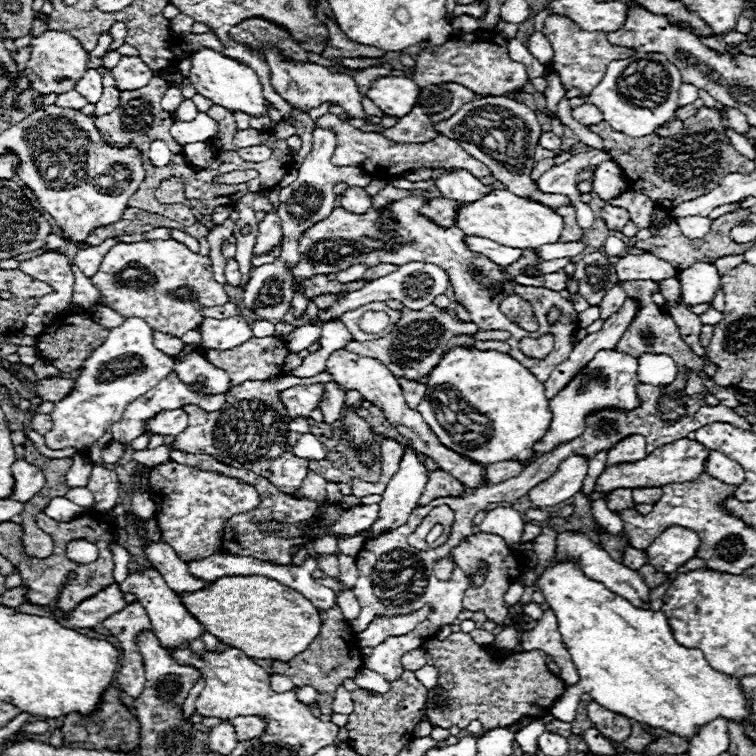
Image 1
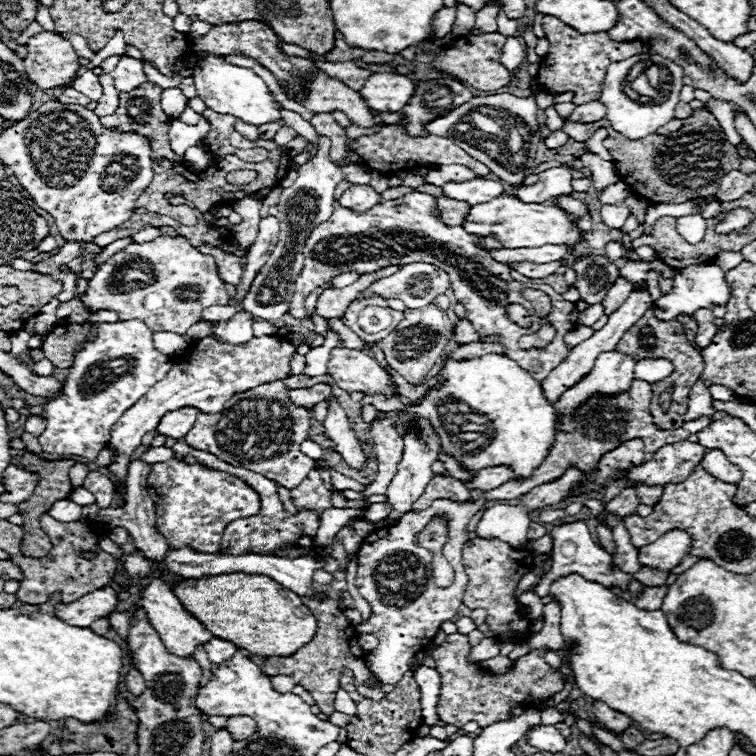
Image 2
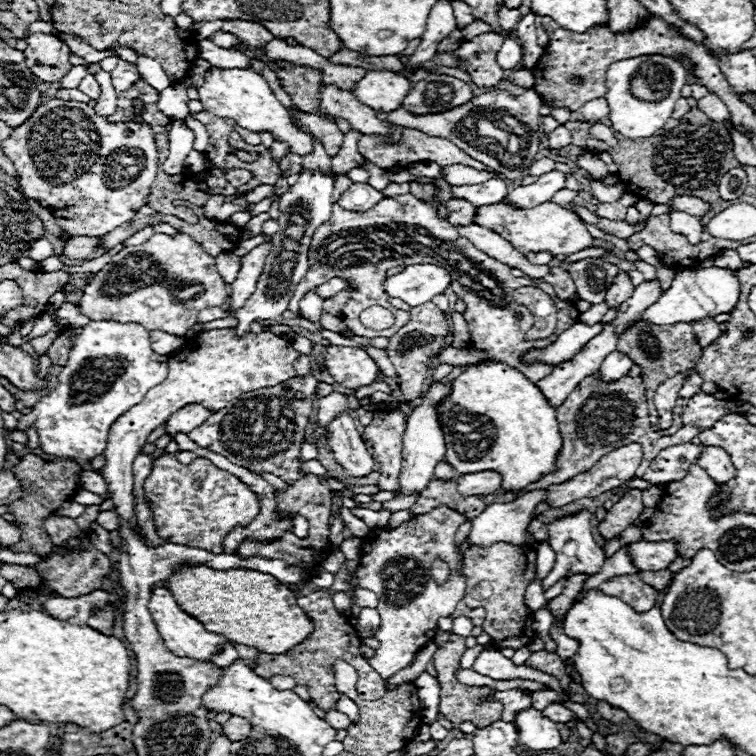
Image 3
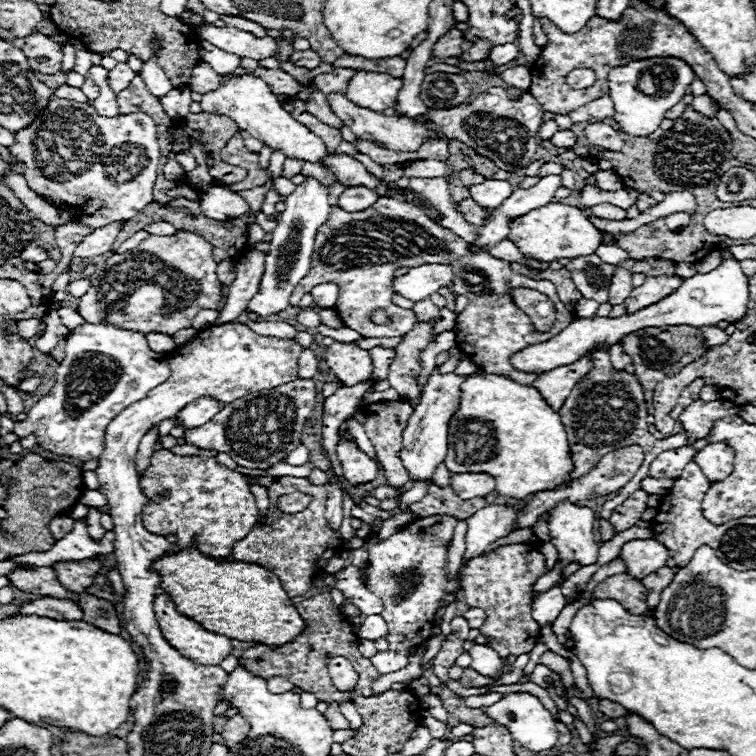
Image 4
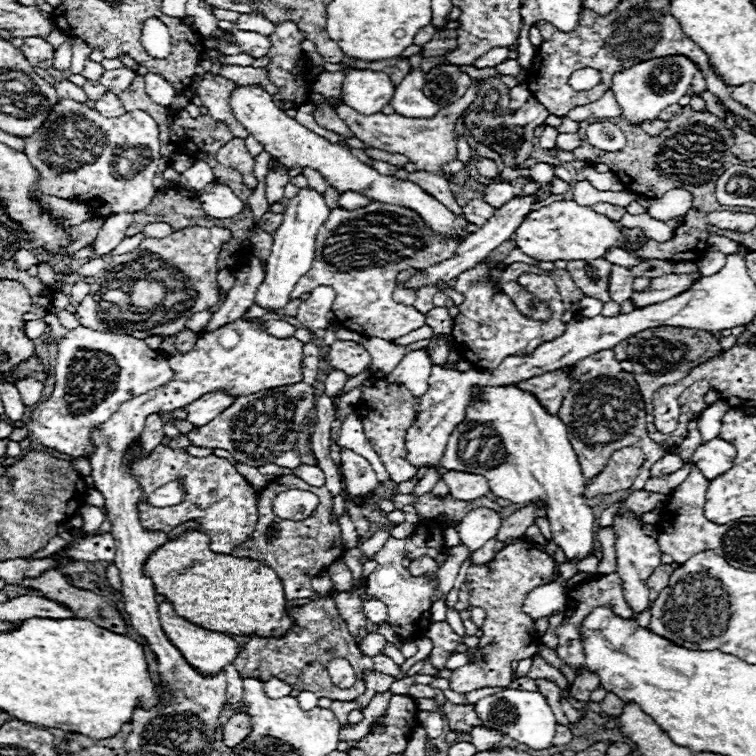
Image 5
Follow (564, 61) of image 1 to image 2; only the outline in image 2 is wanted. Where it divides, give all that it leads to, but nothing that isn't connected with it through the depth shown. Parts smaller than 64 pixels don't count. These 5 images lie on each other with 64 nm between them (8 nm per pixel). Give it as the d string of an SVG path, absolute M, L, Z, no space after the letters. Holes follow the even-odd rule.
M544 16L544 34L550 42L550 54L542 60L538 82L544 92L576 92L574 104L592 102L600 96L600 86L604 82L604 74L608 64L626 60L630 56L636 56L640 52L646 52L646 44L634 40L634 42L612 42L608 32L592 32L592 34L580 34L574 28L568 28L562 20L556 20L554 16Z

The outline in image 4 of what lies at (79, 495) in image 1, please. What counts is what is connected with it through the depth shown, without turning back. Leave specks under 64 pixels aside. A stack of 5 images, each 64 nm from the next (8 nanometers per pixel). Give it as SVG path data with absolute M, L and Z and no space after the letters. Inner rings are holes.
M86 490L84 496L80 498L82 504L90 506L90 508L100 508L100 506L106 506L106 498L98 492L98 490Z

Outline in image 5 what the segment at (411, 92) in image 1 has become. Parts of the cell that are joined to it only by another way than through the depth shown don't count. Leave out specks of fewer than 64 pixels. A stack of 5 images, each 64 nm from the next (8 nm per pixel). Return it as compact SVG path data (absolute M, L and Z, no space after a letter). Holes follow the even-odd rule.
M350 68L342 84L340 98L362 114L376 114L390 104L396 86L384 72Z

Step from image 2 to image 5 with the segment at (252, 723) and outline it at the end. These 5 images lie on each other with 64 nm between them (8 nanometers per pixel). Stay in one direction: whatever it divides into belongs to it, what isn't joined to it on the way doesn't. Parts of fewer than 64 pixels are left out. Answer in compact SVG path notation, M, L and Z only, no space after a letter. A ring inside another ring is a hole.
M238 712L234 714L222 728L222 734L224 734L224 744L228 748L234 748L236 744L240 744L252 730L252 724L250 724L250 718L246 712Z

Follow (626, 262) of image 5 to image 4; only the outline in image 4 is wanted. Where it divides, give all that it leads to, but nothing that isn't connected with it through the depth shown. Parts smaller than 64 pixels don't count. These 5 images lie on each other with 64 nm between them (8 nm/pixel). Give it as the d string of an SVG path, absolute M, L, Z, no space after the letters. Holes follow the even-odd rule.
M606 244L598 246L598 250L596 250L594 254L596 254L600 260L608 262L608 264L618 264L618 262L622 262L622 260L628 258L628 254L626 254L622 248L618 248L618 246L606 246Z

